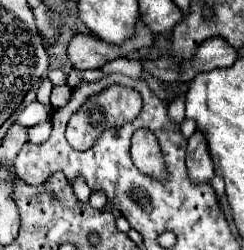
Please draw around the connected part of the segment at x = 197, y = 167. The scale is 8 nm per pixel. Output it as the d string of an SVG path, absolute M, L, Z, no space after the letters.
M195 130L187 148L187 170L193 182L209 182L213 178L213 162L207 154L207 140L201 130Z

